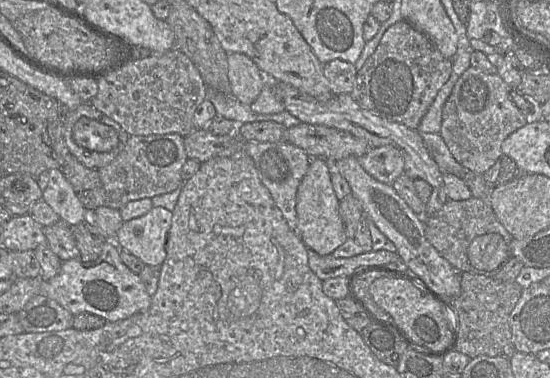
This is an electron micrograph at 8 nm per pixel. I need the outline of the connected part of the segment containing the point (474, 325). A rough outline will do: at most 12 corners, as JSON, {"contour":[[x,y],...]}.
{"contour":[[460,272],[456,350],[510,359],[523,287]]}

